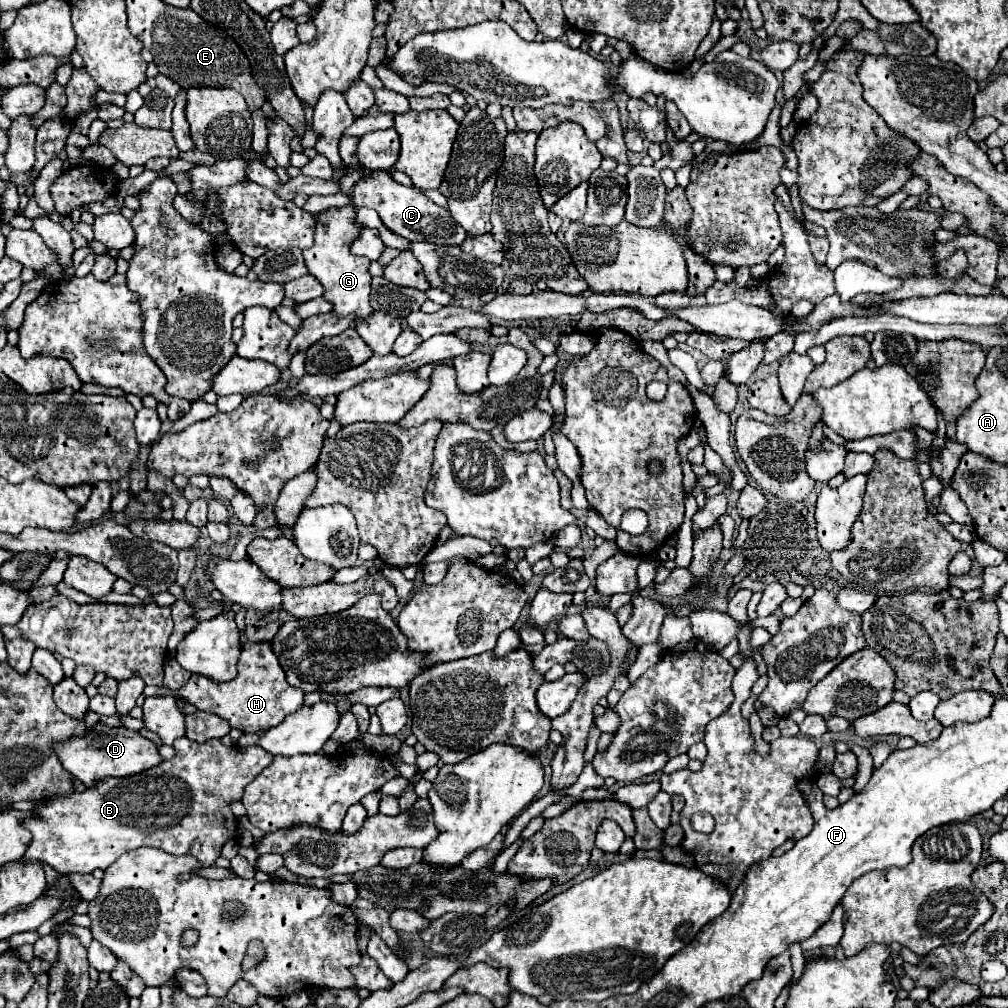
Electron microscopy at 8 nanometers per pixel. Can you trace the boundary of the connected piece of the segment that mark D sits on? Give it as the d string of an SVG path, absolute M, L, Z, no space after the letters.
M97 724L83 738L71 738L55 744L55 752L67 772L71 772L77 780L81 780L87 788L95 786L99 780L107 776L125 778L141 774L163 762L157 746L143 738L139 732L131 732L127 728L109 728L105 724Z

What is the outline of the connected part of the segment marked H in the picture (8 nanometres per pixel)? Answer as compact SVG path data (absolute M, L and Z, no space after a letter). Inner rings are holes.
M249 642L247 646L243 646L241 658L239 658L239 674L231 682L217 684L205 676L193 674L191 680L181 690L173 692L166 686L145 686L143 694L146 697L181 696L183 700L191 702L197 710L217 714L223 720L227 720L231 728L239 728L241 732L249 732L249 734L269 730L277 726L279 722L283 722L287 714L293 714L295 710L303 706L303 696L305 696L305 692L289 686L285 672L279 666L279 660L271 650L271 644L255 644L255 642Z

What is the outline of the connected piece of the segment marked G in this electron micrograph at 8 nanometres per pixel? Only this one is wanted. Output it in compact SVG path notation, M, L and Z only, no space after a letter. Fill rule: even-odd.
M353 204L323 210L317 216L313 248L303 250L303 256L305 256L309 274L315 276L325 288L323 298L333 302L333 306L335 306L333 312L337 316L355 314L357 318L363 318L373 312L373 308L369 304L369 292L371 292L369 264L371 262L369 262L369 258L351 254L351 242L355 242L363 230L363 226L355 222L355 214L357 214L357 208Z

